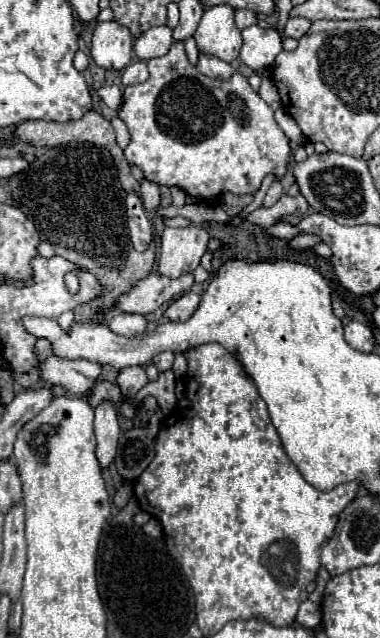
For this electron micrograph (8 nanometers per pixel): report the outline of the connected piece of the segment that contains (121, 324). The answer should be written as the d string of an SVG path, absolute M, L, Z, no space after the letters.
M113 313L109 319L109 329L117 335L125 337L137 337L145 333L147 329L147 319L143 315L127 315L127 313Z

